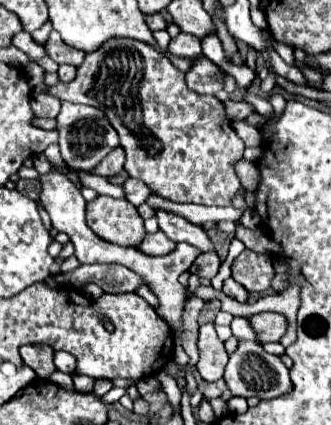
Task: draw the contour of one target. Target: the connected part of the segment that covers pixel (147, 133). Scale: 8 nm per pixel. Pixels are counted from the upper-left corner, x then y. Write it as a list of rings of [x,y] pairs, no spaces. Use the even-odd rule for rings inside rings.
[[[108,39],[98,51],[86,53],[72,81],[58,83],[48,93],[60,101],[102,109],[120,135],[120,145],[126,151],[126,173],[142,179],[166,199],[230,205],[234,193],[242,187],[232,165],[242,159],[244,143],[234,135],[222,111],[222,101],[190,91],[184,83],[184,73],[162,51],[144,41]]]

